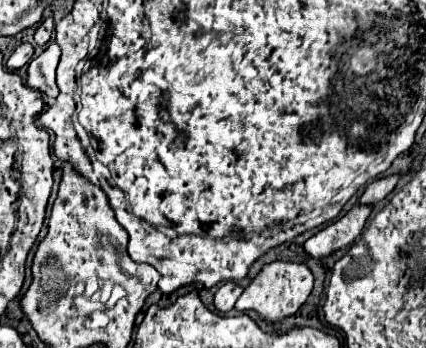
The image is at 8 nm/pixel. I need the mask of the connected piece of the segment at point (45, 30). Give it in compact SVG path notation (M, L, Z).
M48 17L48 19L44 19L44 21L38 25L38 29L36 29L36 33L34 33L34 41L36 41L38 45L46 45L46 43L52 39L52 31L54 31L54 19Z

